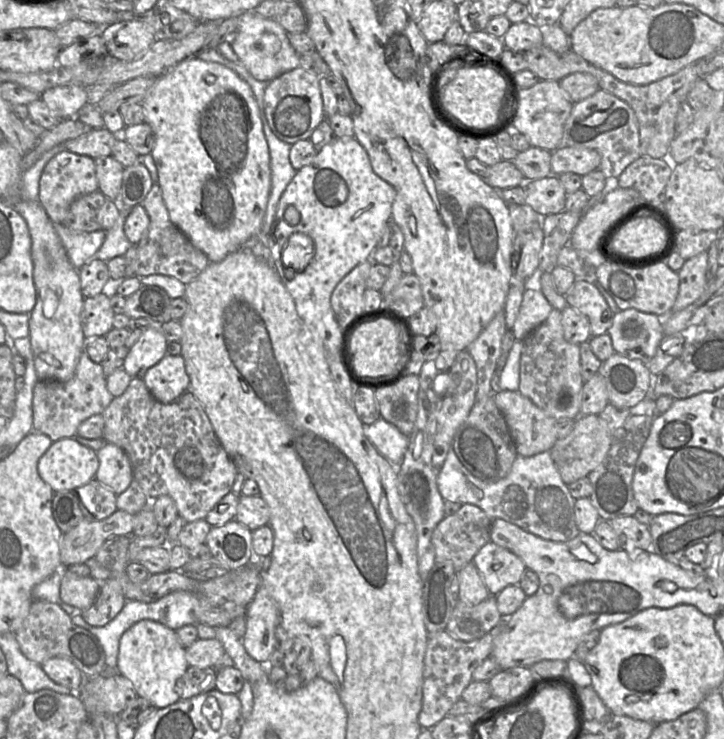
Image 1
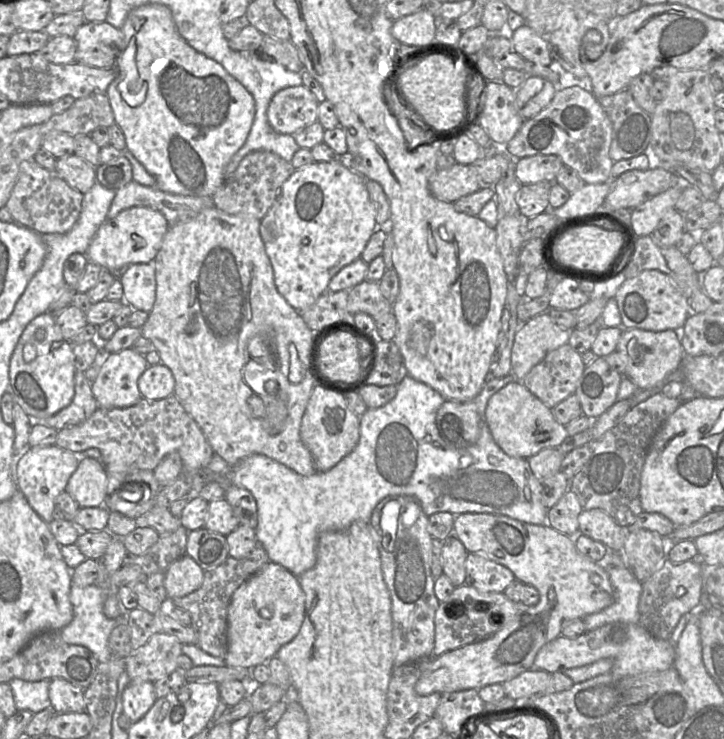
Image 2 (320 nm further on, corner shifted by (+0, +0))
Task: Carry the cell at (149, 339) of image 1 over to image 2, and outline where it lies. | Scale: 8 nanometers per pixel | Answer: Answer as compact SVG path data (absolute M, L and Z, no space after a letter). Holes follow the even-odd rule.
M127 348L105 354L98 365L99 373L91 384L98 408L126 408L140 400L138 379L148 367L145 356Z

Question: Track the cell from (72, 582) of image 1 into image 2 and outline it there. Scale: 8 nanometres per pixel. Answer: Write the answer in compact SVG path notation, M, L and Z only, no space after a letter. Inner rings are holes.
M35 446L21 456L16 467L16 485L29 505L46 522L53 520L54 500L63 491L71 475L77 469L79 457L58 446Z

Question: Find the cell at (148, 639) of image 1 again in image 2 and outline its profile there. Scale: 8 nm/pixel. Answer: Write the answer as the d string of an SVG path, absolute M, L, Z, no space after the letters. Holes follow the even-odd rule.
M130 682L122 694L123 713L135 723L144 717L156 700L153 682Z

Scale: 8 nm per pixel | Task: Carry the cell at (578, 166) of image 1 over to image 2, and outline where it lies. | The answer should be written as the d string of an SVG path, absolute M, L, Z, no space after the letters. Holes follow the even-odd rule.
M534 155L515 160L515 175L522 185L540 181L554 182L564 166L556 155Z

